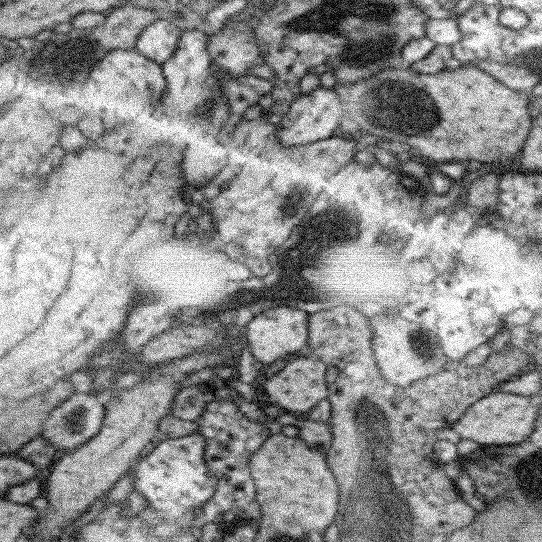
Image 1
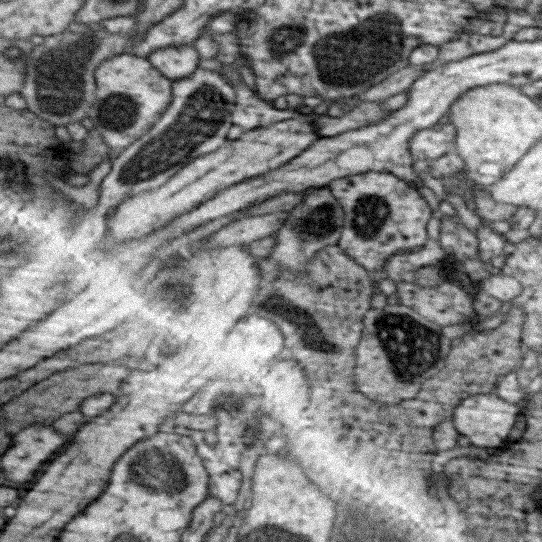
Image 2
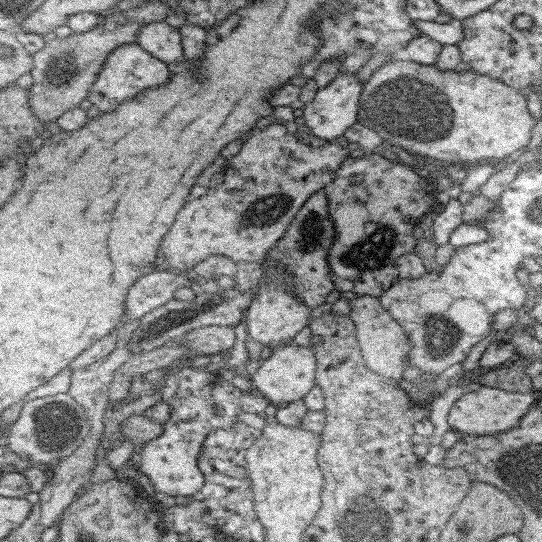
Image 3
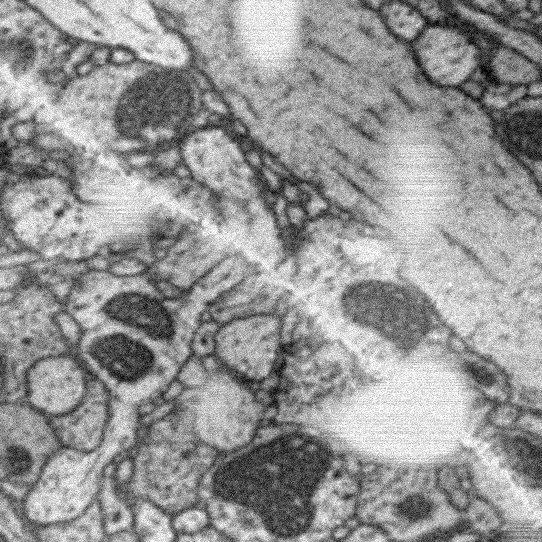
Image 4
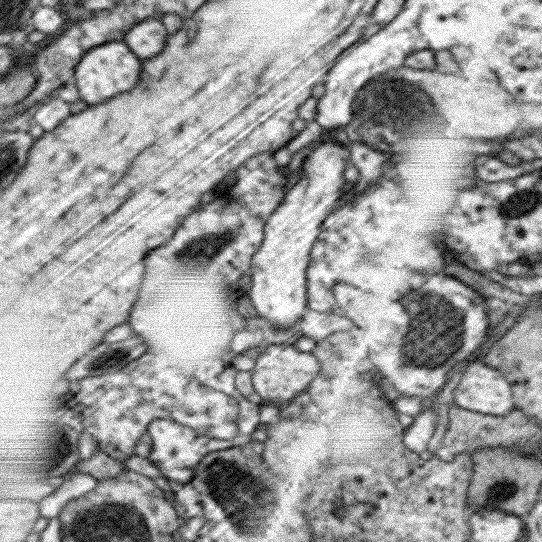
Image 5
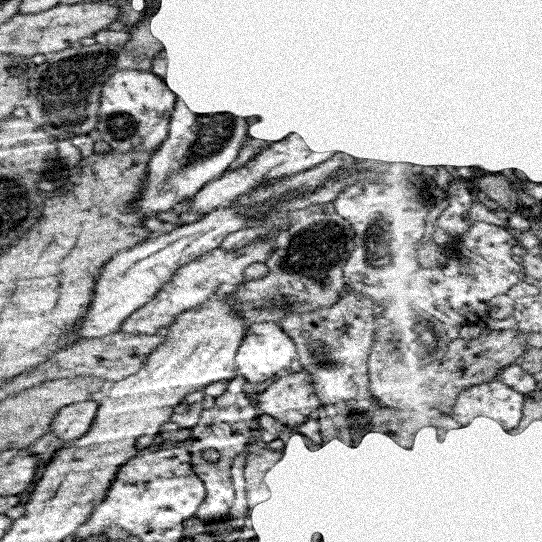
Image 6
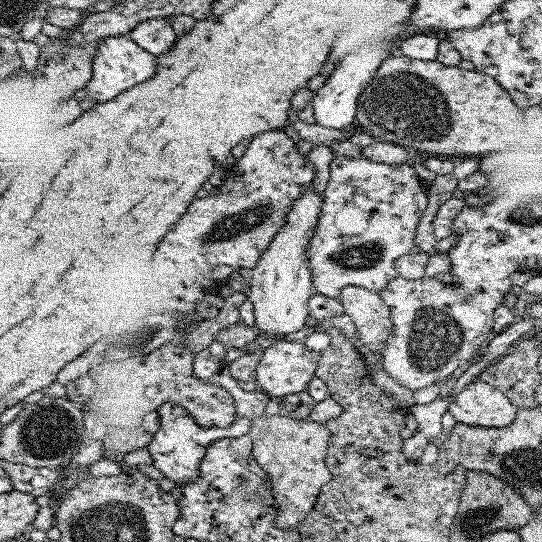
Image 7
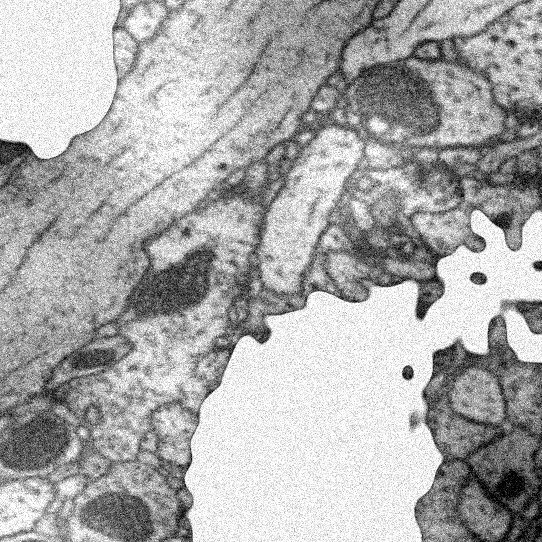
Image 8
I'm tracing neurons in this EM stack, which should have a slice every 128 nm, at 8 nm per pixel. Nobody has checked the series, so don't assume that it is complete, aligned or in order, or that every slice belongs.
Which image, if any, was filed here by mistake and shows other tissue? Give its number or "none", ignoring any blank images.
none

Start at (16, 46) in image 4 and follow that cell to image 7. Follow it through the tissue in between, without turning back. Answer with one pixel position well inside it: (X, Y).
(528, 45)

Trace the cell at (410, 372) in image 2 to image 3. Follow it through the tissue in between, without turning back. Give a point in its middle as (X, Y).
(386, 345)

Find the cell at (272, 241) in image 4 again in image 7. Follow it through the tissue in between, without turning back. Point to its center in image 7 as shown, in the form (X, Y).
(282, 285)

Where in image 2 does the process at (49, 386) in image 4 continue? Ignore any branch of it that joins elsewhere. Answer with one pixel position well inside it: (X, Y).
(487, 421)

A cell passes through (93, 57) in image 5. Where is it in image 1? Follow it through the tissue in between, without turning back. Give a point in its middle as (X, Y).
(125, 83)

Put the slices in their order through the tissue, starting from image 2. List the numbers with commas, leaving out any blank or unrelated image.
2, 6, 1, 3, 7, 5, 8, 4

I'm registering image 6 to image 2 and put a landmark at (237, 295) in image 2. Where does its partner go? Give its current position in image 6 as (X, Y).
(247, 313)

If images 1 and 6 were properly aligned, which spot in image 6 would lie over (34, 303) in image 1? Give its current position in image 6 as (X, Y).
(25, 312)

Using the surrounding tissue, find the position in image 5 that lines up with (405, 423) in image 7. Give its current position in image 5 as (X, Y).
(409, 413)

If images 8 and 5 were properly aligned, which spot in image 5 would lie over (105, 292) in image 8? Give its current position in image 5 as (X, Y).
(101, 301)

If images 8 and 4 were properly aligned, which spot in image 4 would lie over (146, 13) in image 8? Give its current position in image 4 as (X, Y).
(402, 20)

